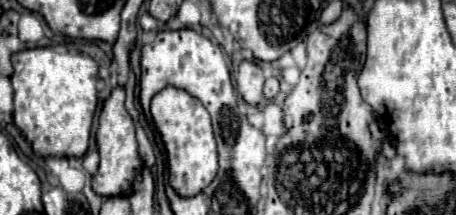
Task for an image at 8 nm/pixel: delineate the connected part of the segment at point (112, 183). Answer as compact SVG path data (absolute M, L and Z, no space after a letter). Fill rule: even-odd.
M116 86L110 94L110 98L104 102L102 114L100 114L100 126L96 132L98 152L100 152L100 168L98 174L92 178L92 188L96 194L108 198L108 196L128 196L132 190L134 178L142 172L142 160L138 154L138 142L134 134L134 122L124 108L124 88Z

